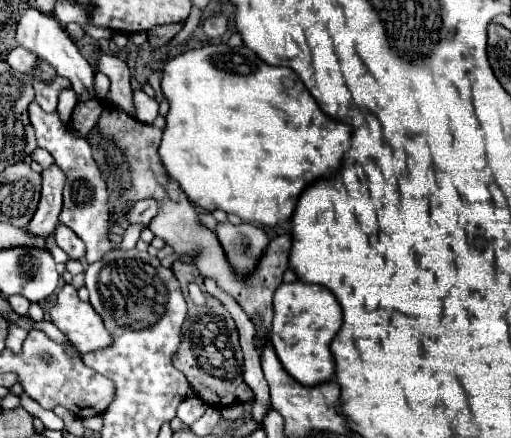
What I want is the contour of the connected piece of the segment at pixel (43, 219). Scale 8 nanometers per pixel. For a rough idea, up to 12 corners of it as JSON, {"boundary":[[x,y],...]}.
{"boundary":[[58,165],[44,171],[42,197],[26,231],[54,233],[62,211],[66,175]]}

